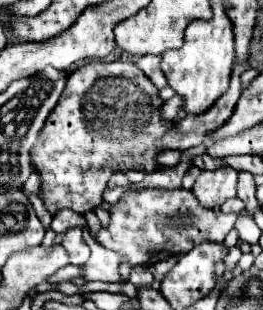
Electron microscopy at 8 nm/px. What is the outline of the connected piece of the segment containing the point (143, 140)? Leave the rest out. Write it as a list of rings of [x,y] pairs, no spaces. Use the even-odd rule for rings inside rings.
[[[90,61],[78,67],[74,73],[70,73],[68,85],[64,87],[64,97],[60,97],[56,109],[50,113],[48,123],[40,131],[40,137],[30,151],[32,165],[38,169],[42,177],[46,209],[50,213],[56,213],[58,209],[86,213],[94,209],[98,203],[102,203],[102,191],[106,189],[110,171],[142,171],[142,173],[160,171],[163,167],[156,161],[156,157],[160,155],[160,149],[156,149],[156,141],[174,125],[170,121],[162,121],[160,117],[162,103],[164,101],[160,99],[156,85],[148,85],[148,81],[140,77],[140,69],[130,61],[112,63]],[[140,149],[150,151],[144,155],[136,155],[140,153]]]

